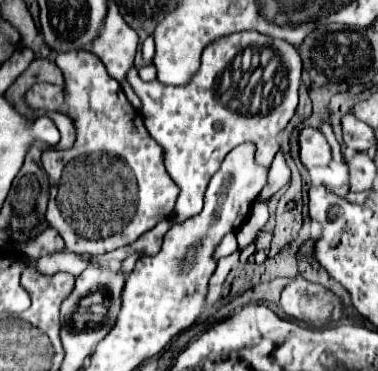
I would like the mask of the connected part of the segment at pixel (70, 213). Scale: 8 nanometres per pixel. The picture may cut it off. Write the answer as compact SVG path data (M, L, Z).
M79 49L79 51L59 53L55 57L55 63L59 65L59 69L63 69L65 85L57 87L47 83L35 83L25 93L25 103L31 109L59 111L71 117L77 129L77 139L71 149L43 151L41 161L51 181L51 197L49 197L45 219L51 227L59 231L67 249L71 249L73 253L103 255L135 243L145 231L153 229L159 221L169 219L175 207L175 199L179 195L179 187L169 177L163 165L163 159L165 159L163 147L155 143L155 139L151 139L151 135L143 125L141 113L131 107L119 83L107 73L103 61L97 55L89 51L83 53L83 49Z

